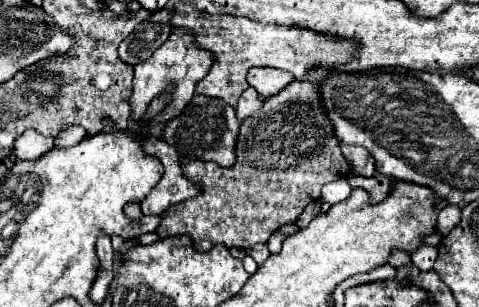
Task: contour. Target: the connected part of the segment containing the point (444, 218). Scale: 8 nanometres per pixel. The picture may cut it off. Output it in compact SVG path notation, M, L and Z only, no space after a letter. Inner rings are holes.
M445 206L437 218L437 232L441 236L447 236L461 220L461 208L459 206Z

